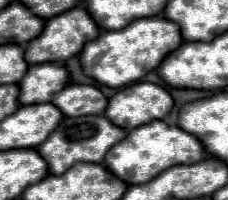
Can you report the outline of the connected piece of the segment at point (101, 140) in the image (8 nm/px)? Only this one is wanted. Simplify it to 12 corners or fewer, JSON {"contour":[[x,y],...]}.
{"contour":[[104,114],[64,118],[36,150],[54,176],[126,138]]}

